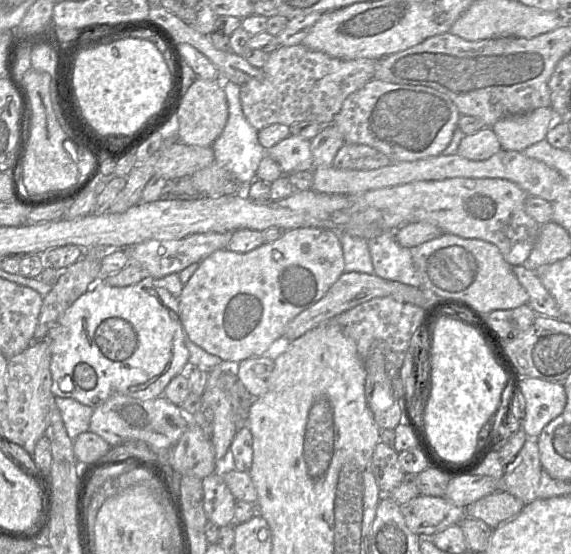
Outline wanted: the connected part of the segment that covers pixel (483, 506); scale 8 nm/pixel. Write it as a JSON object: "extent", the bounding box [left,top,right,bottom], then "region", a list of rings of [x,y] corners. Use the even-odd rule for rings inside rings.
{"extent":[465,491,525,529],"region":[[[495,491],[465,507],[468,517],[480,519],[492,529],[515,517],[525,504],[505,491]]]}

